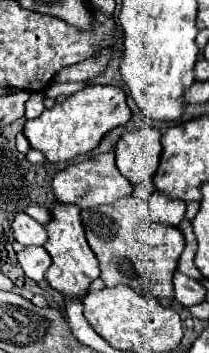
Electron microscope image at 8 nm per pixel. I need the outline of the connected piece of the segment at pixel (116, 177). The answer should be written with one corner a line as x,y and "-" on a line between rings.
113,151
111,153
101,153
101,155
95,155
87,161
69,165
67,169
59,171
53,177
51,187
53,187
55,197
57,197
59,203
75,203
81,209
95,207
95,205
101,205
101,203
113,203
119,197
127,197
127,195
133,193
133,185
129,183
127,177
121,177
121,173
115,165
115,153

